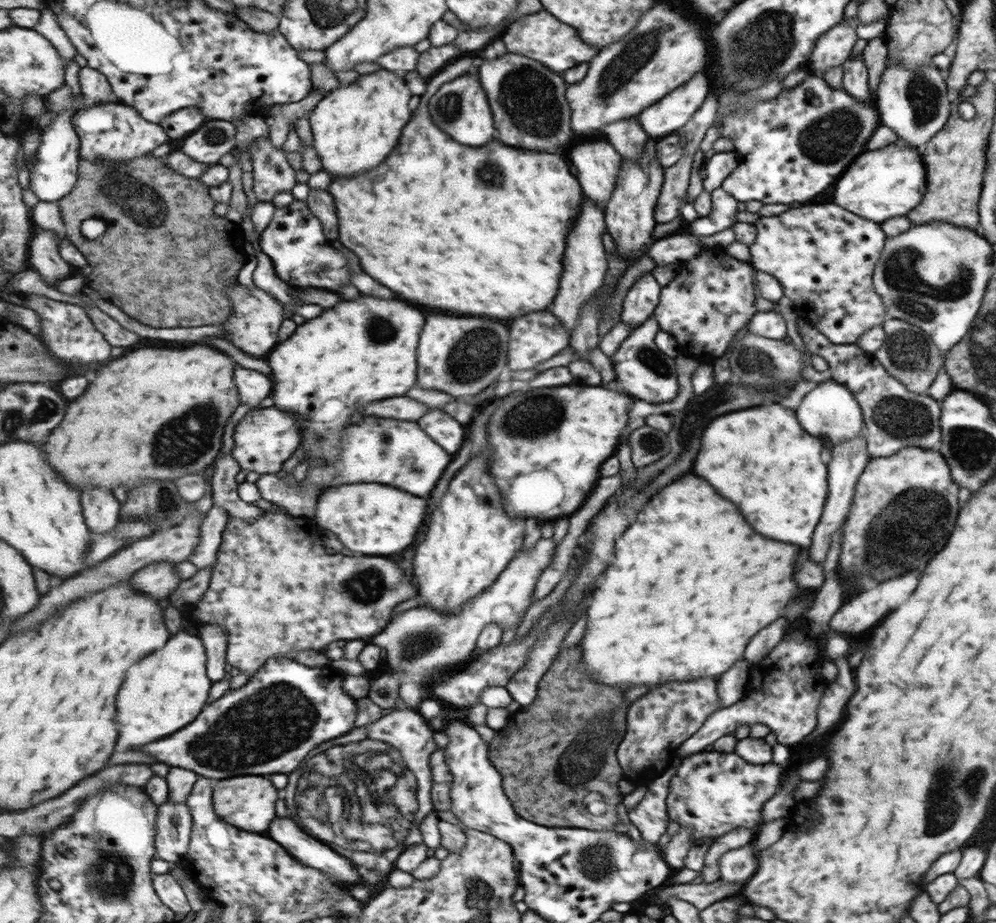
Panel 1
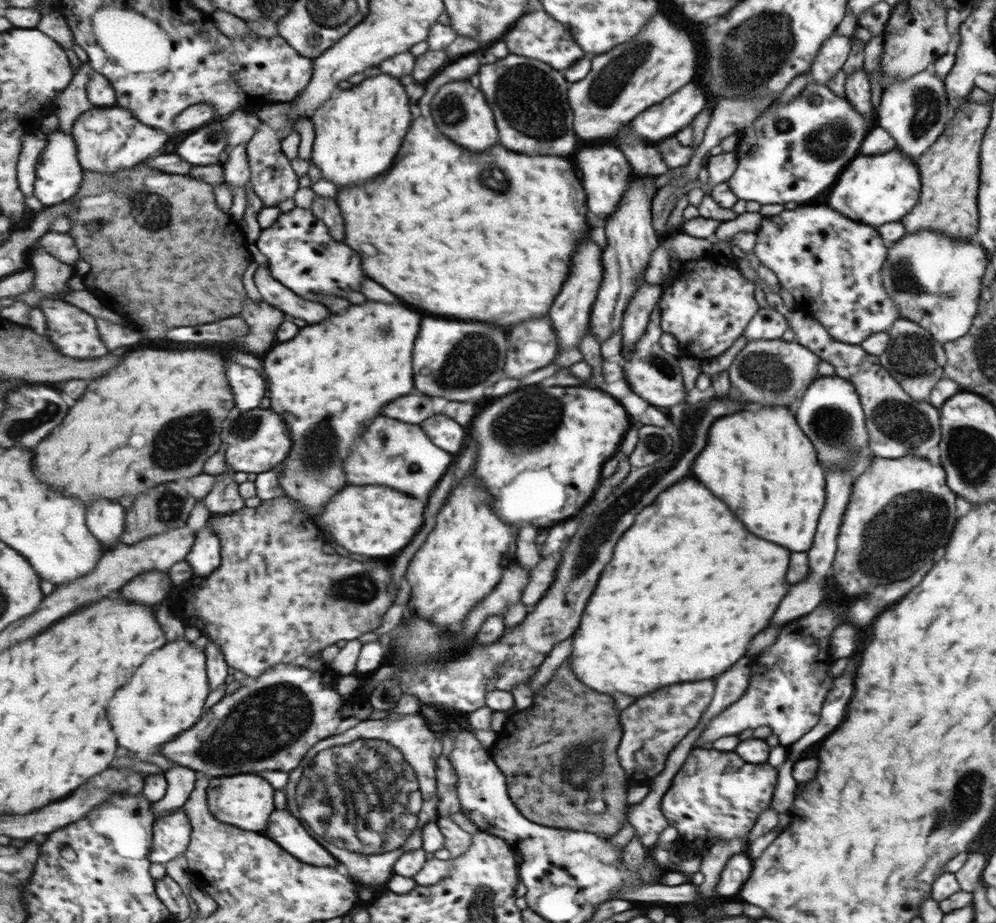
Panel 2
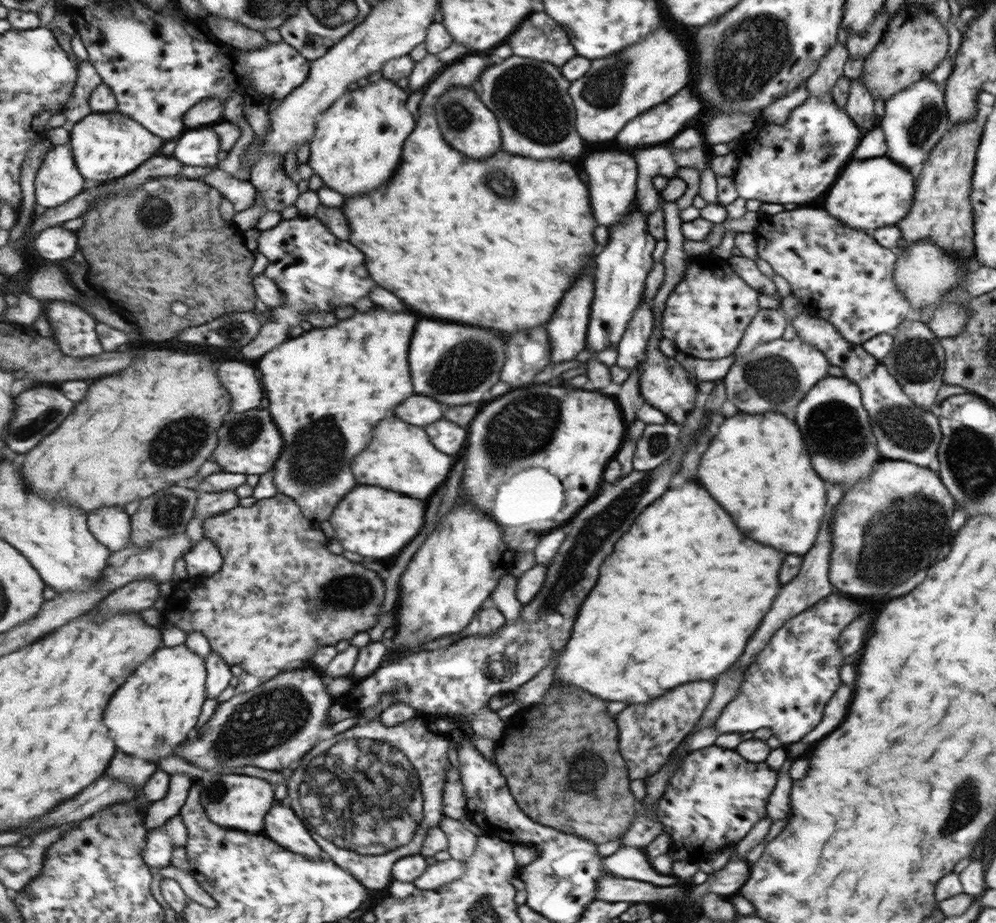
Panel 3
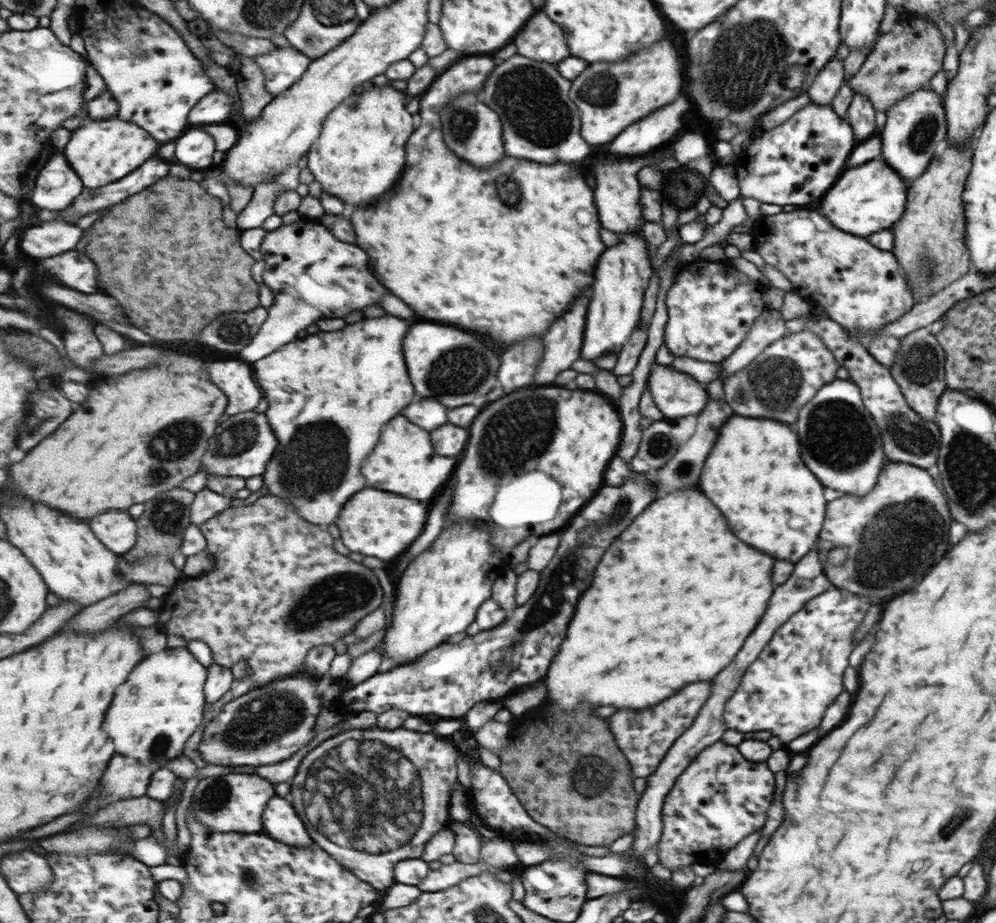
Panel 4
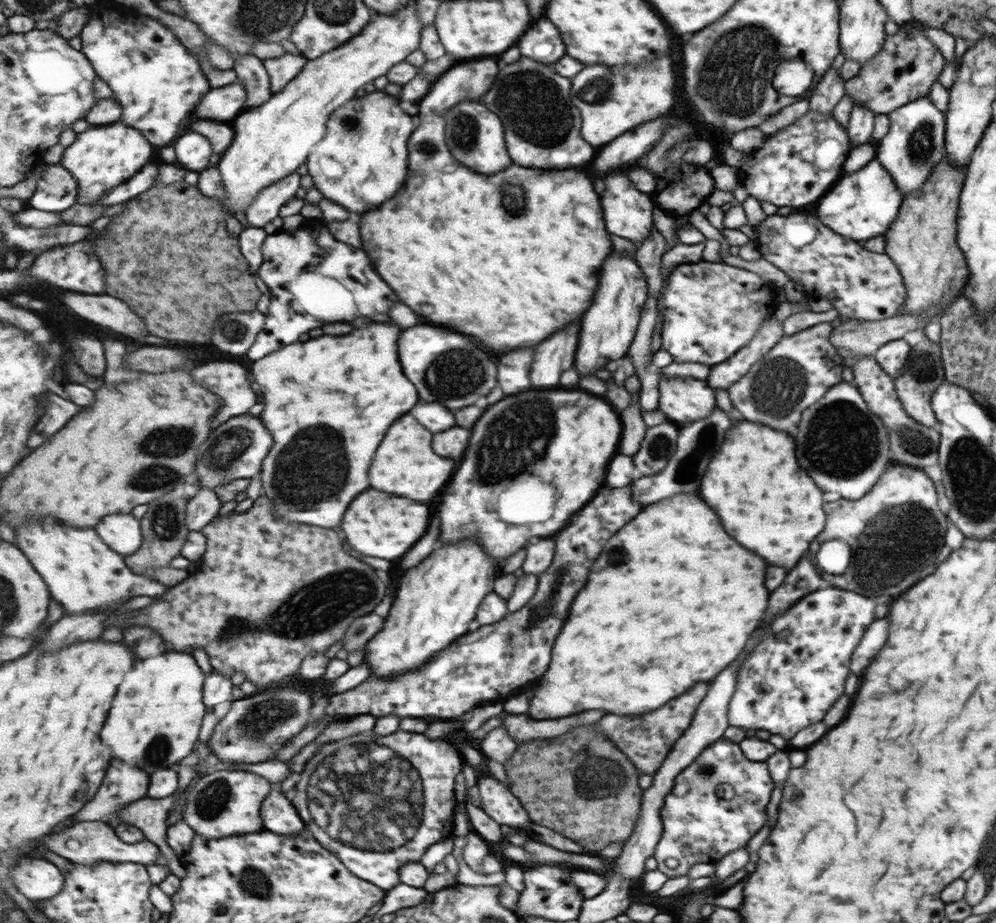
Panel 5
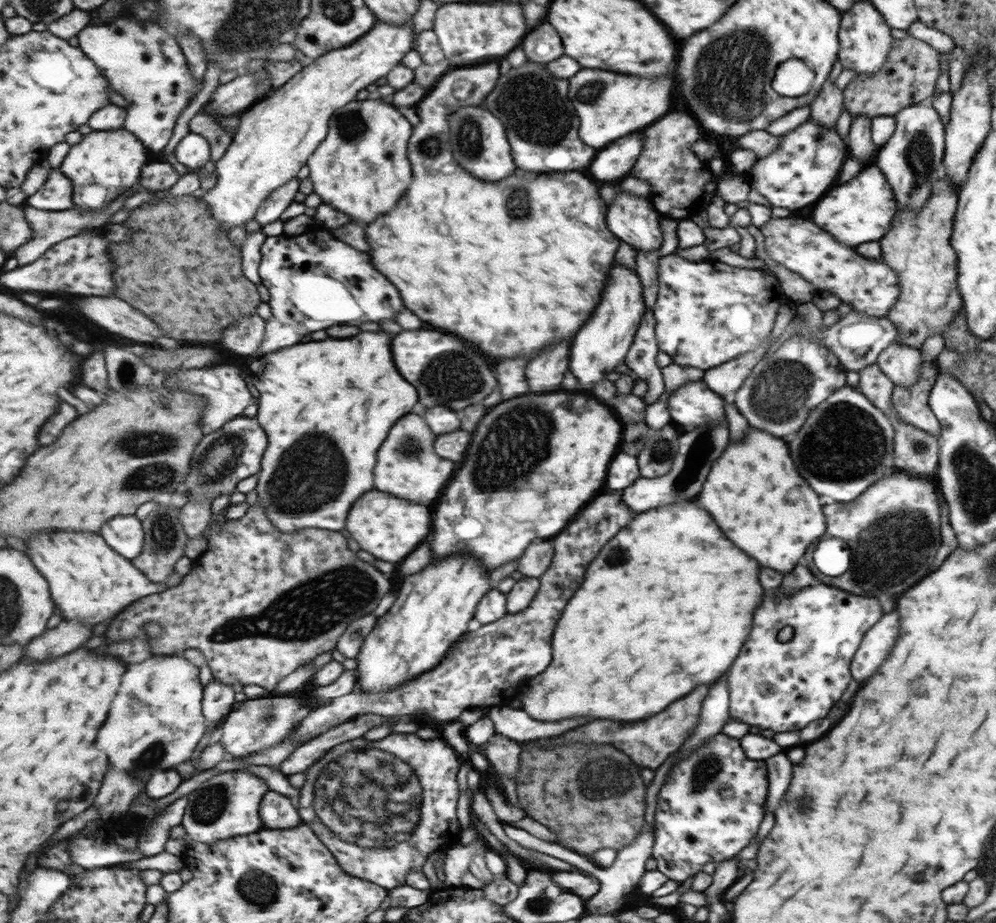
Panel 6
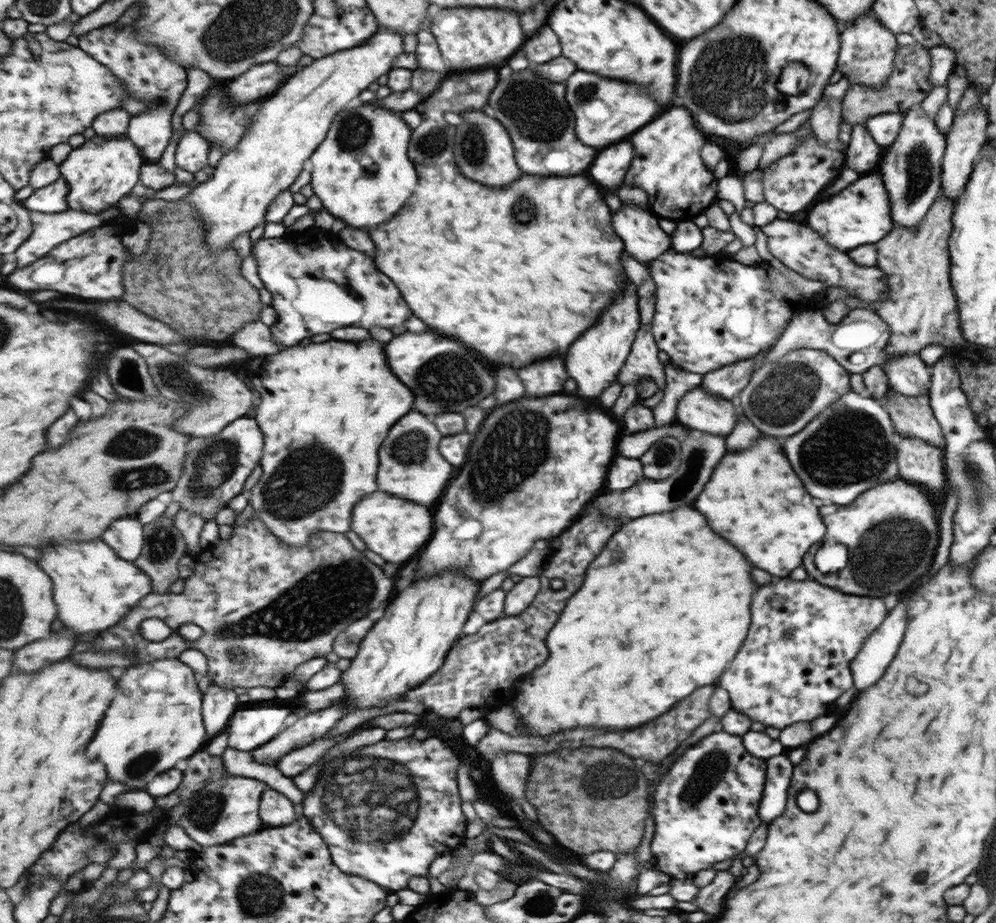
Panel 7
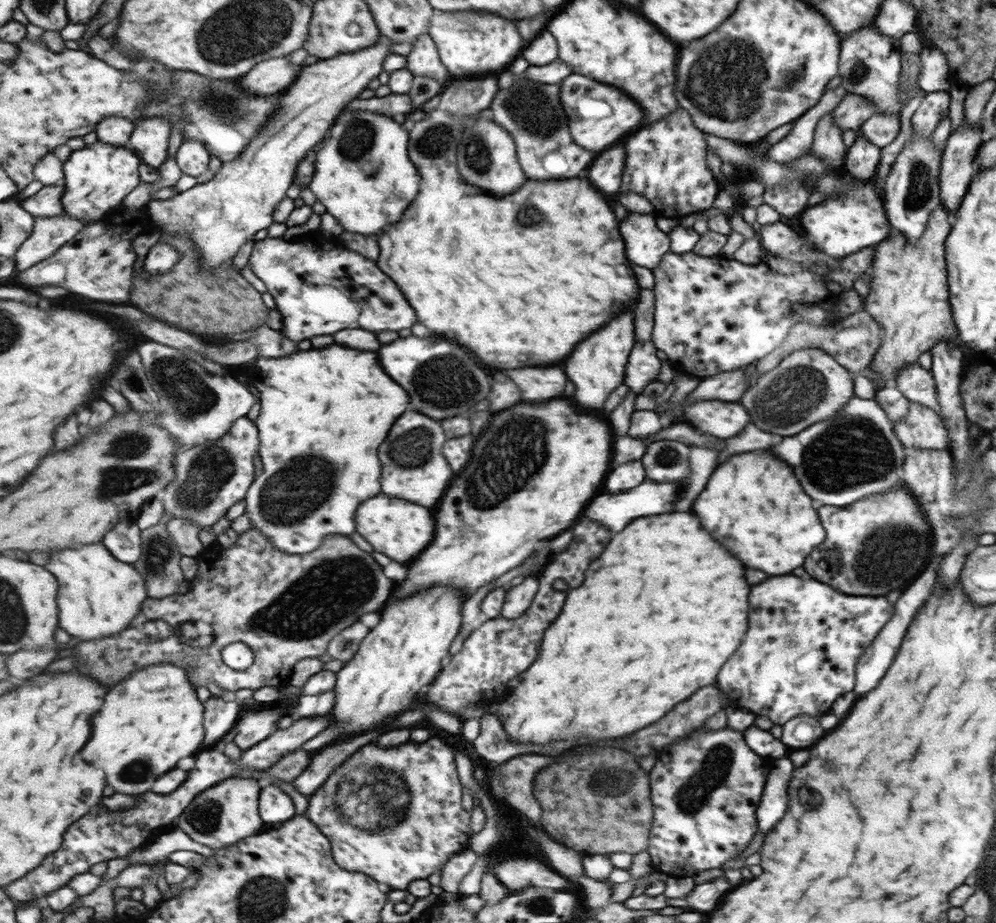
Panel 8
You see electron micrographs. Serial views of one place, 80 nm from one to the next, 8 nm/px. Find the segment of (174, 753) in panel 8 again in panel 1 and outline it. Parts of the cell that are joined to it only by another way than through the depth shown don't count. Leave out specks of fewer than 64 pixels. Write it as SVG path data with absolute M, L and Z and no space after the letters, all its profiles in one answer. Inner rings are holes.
M186 630L179 631L165 648L161 648L161 652L153 652L153 656L147 656L145 660L141 660L141 664L129 668L129 676L125 678L121 696L117 698L117 706L121 708L121 746L145 746L189 726L207 706L211 684L213 681L209 680L208 654L204 641Z

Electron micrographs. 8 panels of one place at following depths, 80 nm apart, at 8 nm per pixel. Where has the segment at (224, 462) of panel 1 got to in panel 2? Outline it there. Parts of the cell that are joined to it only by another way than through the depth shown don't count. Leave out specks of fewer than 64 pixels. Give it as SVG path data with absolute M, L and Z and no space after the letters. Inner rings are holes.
M226 464L222 474L217 474L213 490L203 498L203 503L210 515L229 515L239 512L245 506L245 499L240 495L240 484L236 481L234 466Z

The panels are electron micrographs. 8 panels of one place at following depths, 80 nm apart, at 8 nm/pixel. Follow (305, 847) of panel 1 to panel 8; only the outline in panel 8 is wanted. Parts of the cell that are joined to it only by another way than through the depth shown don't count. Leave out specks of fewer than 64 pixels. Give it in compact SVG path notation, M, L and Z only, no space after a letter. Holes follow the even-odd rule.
M269 786L261 794L261 816L268 827L276 827L291 820L297 808L289 794L279 790L277 786Z

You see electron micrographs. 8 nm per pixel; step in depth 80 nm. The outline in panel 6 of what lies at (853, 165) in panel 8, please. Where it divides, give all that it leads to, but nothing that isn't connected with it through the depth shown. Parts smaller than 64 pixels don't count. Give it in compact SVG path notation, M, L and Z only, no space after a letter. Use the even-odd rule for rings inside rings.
M865 116L852 118L849 132L845 138L848 141L850 156L855 157L862 167L873 164L873 157L878 149L871 141L869 122L870 120Z

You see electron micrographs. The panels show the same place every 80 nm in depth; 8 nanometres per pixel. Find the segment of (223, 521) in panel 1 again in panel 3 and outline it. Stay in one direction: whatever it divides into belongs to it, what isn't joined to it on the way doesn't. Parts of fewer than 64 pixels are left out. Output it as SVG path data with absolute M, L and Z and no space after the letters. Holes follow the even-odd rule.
M203 538L201 548L188 550L184 556L190 578L198 579L217 574L224 565L222 552L211 539Z

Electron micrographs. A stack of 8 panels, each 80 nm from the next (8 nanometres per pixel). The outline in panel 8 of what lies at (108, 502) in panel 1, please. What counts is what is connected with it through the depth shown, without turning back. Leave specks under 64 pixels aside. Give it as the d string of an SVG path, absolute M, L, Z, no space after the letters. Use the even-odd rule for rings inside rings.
M120 522L102 543L123 562L135 564L143 554L142 528L136 522Z

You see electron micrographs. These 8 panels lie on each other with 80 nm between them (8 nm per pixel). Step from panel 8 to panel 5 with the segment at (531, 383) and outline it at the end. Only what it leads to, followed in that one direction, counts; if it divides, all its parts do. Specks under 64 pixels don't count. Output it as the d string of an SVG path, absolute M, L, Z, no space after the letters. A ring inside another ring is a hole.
M573 320L569 328L555 332L549 340L545 340L535 356L535 364L531 370L531 382L534 388L561 388L561 374L574 366L574 352L577 346L579 322Z

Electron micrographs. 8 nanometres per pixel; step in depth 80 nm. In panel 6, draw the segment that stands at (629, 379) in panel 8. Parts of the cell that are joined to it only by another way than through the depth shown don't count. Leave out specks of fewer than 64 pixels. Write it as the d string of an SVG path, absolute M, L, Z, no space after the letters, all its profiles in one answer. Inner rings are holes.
M652 309L645 310L643 320L637 327L635 340L623 360L622 368L605 375L605 379L614 383L624 371L627 371L629 376L645 382L646 393L642 396L642 401L646 405L653 404L664 391L660 367L656 365L655 360L659 350L654 337L654 324Z

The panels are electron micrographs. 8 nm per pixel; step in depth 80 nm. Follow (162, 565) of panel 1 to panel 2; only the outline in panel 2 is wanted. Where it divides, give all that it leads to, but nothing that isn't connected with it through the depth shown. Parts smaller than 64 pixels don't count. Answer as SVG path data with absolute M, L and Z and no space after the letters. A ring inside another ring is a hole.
M158 570L143 571L141 576L131 580L123 588L123 598L131 602L139 602L147 606L159 604L163 598L172 595L171 585L176 585L170 576L170 573ZM167 594L167 596L165 596Z

